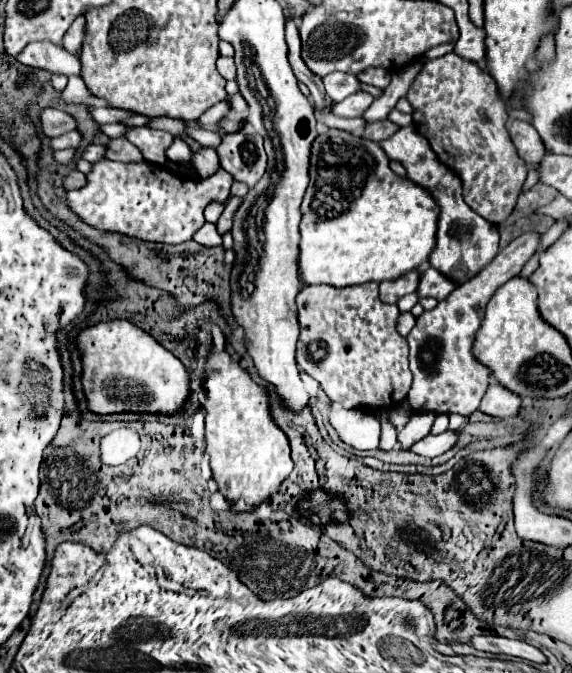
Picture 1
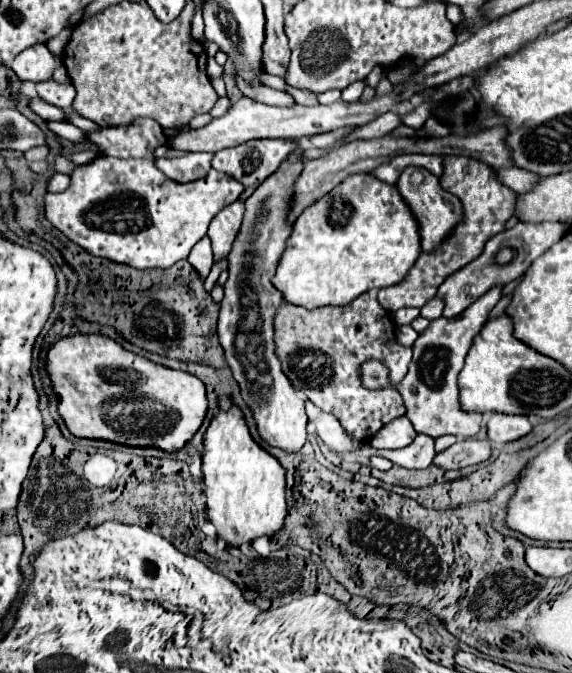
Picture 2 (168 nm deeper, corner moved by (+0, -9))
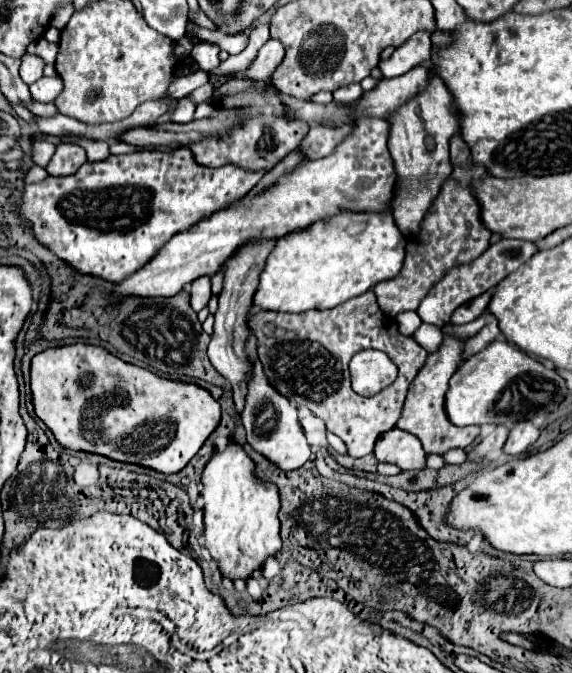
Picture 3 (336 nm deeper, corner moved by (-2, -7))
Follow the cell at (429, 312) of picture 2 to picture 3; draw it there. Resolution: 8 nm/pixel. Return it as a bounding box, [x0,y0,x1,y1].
[416,240,538,326]

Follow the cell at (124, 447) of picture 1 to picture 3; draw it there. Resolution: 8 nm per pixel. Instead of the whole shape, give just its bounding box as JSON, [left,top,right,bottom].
[72,464,98,486]

